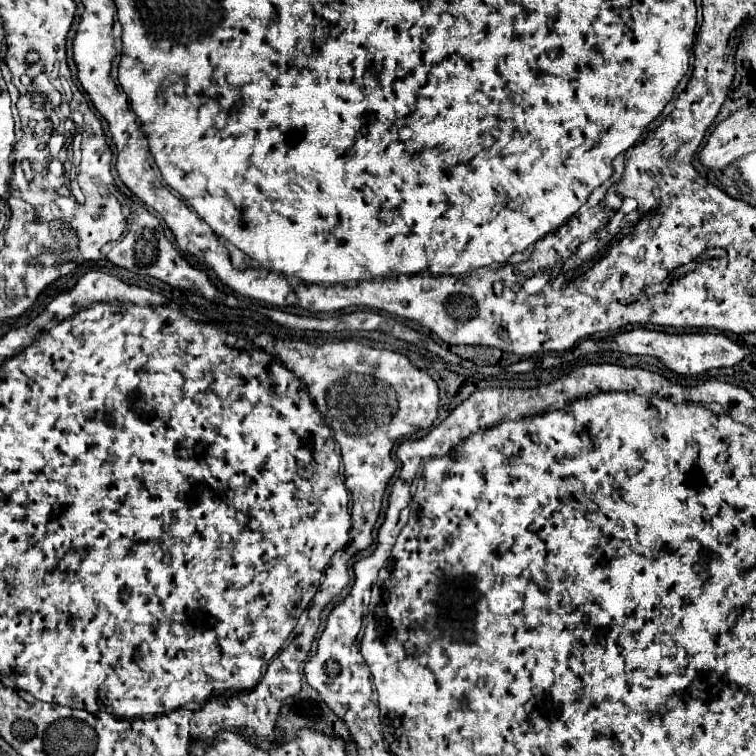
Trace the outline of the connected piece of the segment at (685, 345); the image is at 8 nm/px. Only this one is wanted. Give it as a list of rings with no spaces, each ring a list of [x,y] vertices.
[[[637,327],[627,333],[619,333],[613,339],[615,349],[619,353],[629,353],[629,355],[651,355],[657,357],[669,367],[671,371],[679,375],[699,375],[707,369],[713,367],[733,367],[737,365],[743,357],[751,355],[751,347],[741,345],[725,335],[711,335],[711,333],[679,333],[679,335],[669,335],[663,331],[649,331],[643,327]]]

